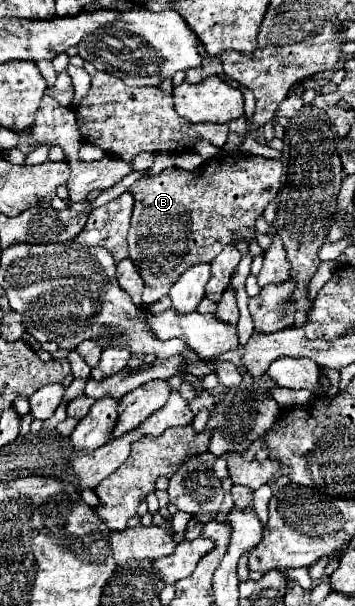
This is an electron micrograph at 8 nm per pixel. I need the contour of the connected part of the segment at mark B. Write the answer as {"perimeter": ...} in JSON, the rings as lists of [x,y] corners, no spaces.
{"perimeter":[[[227,152],[211,160],[205,160],[193,172],[181,168],[167,168],[157,176],[145,176],[137,180],[133,186],[129,186],[127,192],[133,194],[135,206],[127,244],[129,244],[129,258],[133,260],[135,268],[139,268],[139,274],[143,276],[145,282],[143,304],[151,304],[167,296],[173,282],[177,282],[187,268],[203,262],[209,264],[227,244],[235,244],[235,248],[241,254],[249,252],[249,244],[255,240],[255,222],[263,214],[267,204],[277,196],[281,176],[283,176],[281,160],[247,156],[247,154],[231,156],[231,152]]]}

